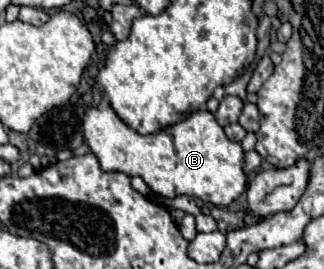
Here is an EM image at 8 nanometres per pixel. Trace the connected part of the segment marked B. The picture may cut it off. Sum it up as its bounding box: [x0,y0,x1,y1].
[82,106,246,206]

